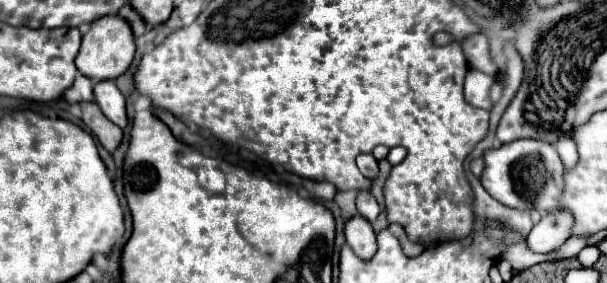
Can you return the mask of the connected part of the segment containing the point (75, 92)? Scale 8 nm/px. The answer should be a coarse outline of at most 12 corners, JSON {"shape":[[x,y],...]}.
{"shape":[[78,75],[74,85],[66,89],[68,103],[92,101],[94,81]]}

